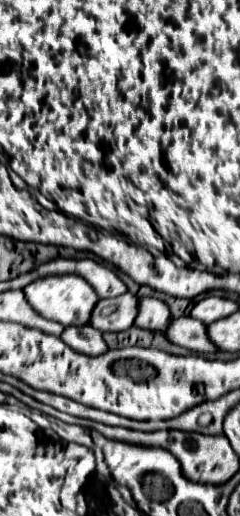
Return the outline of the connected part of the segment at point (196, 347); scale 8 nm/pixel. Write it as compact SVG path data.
M192 317L172 319L166 339L180 347L190 349L190 351L198 351L198 353L220 351L220 349L216 349L216 345L212 345L212 341L208 341L208 325L192 319Z

